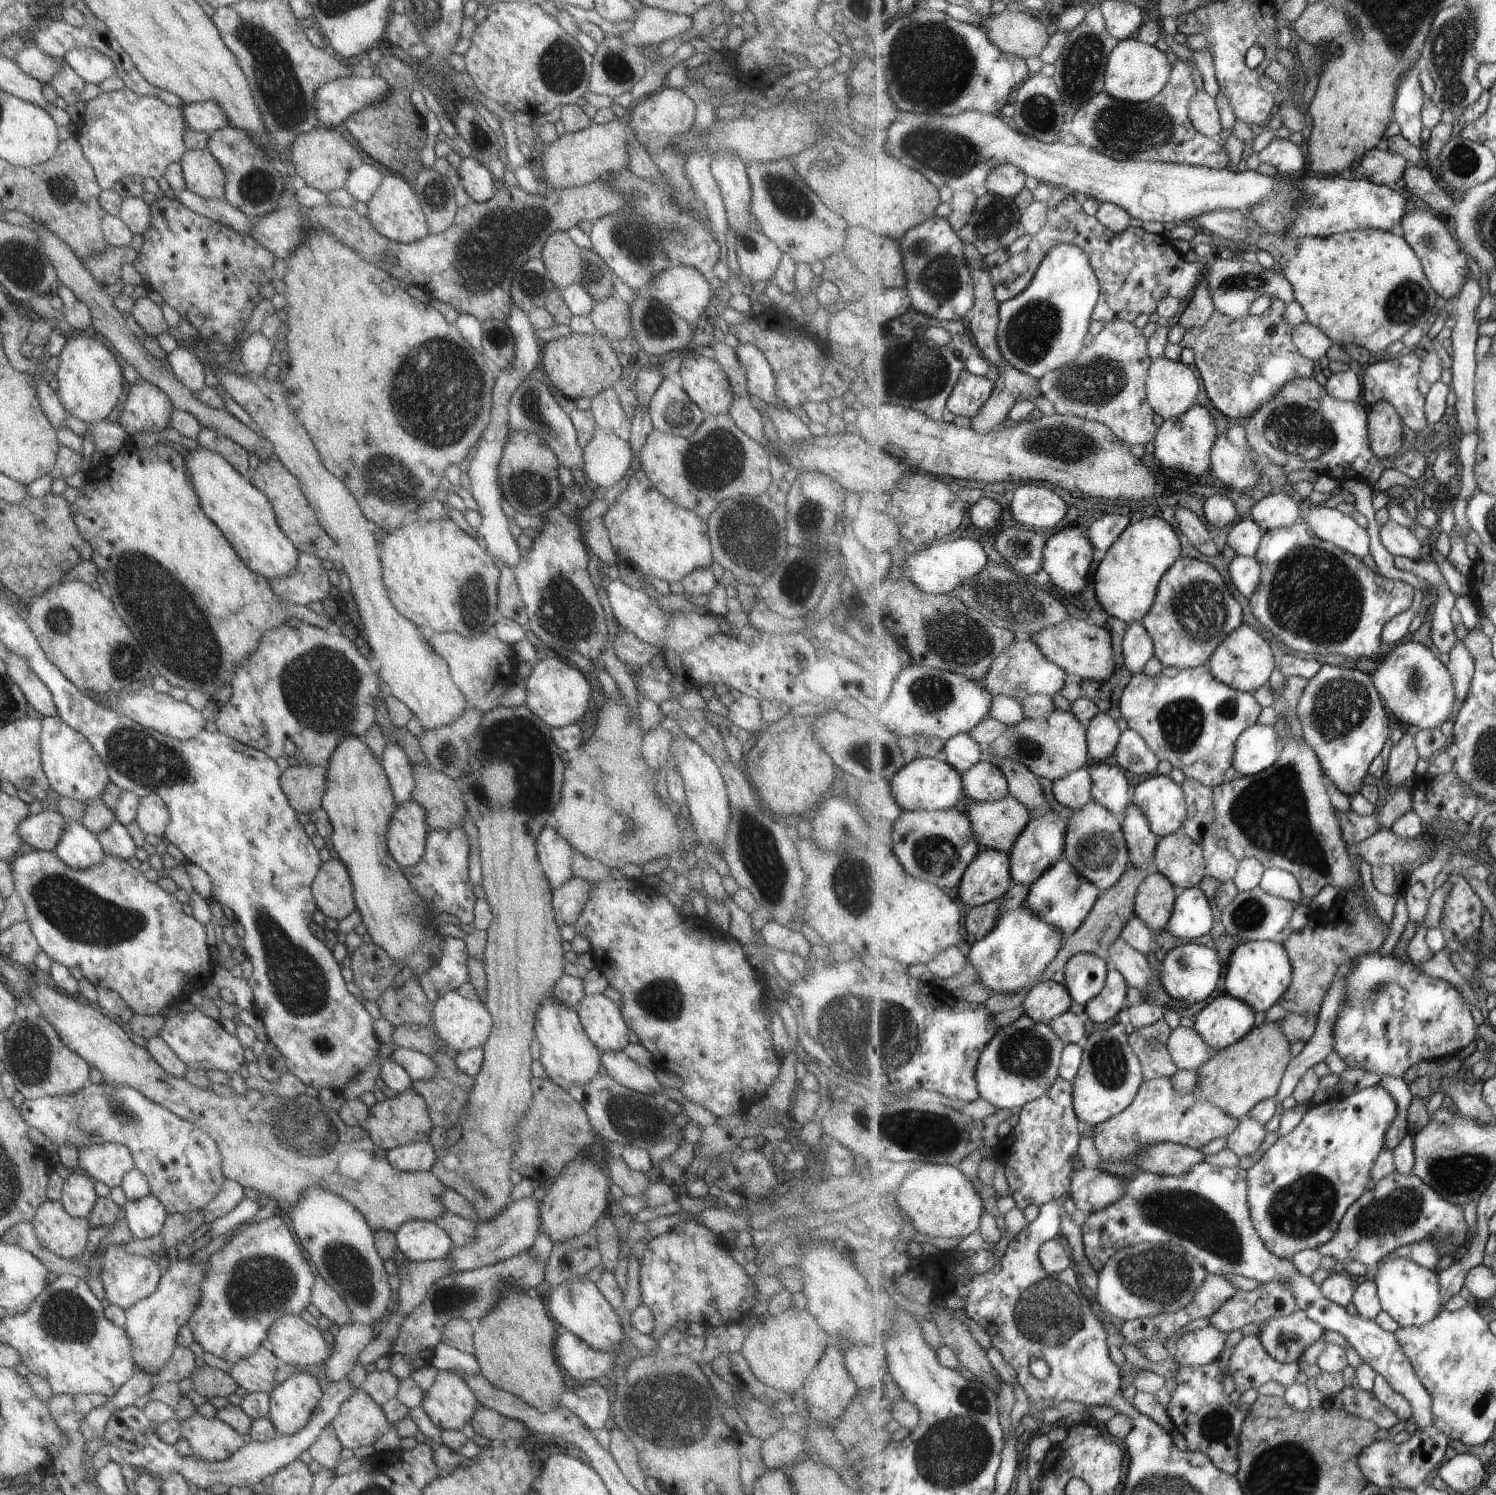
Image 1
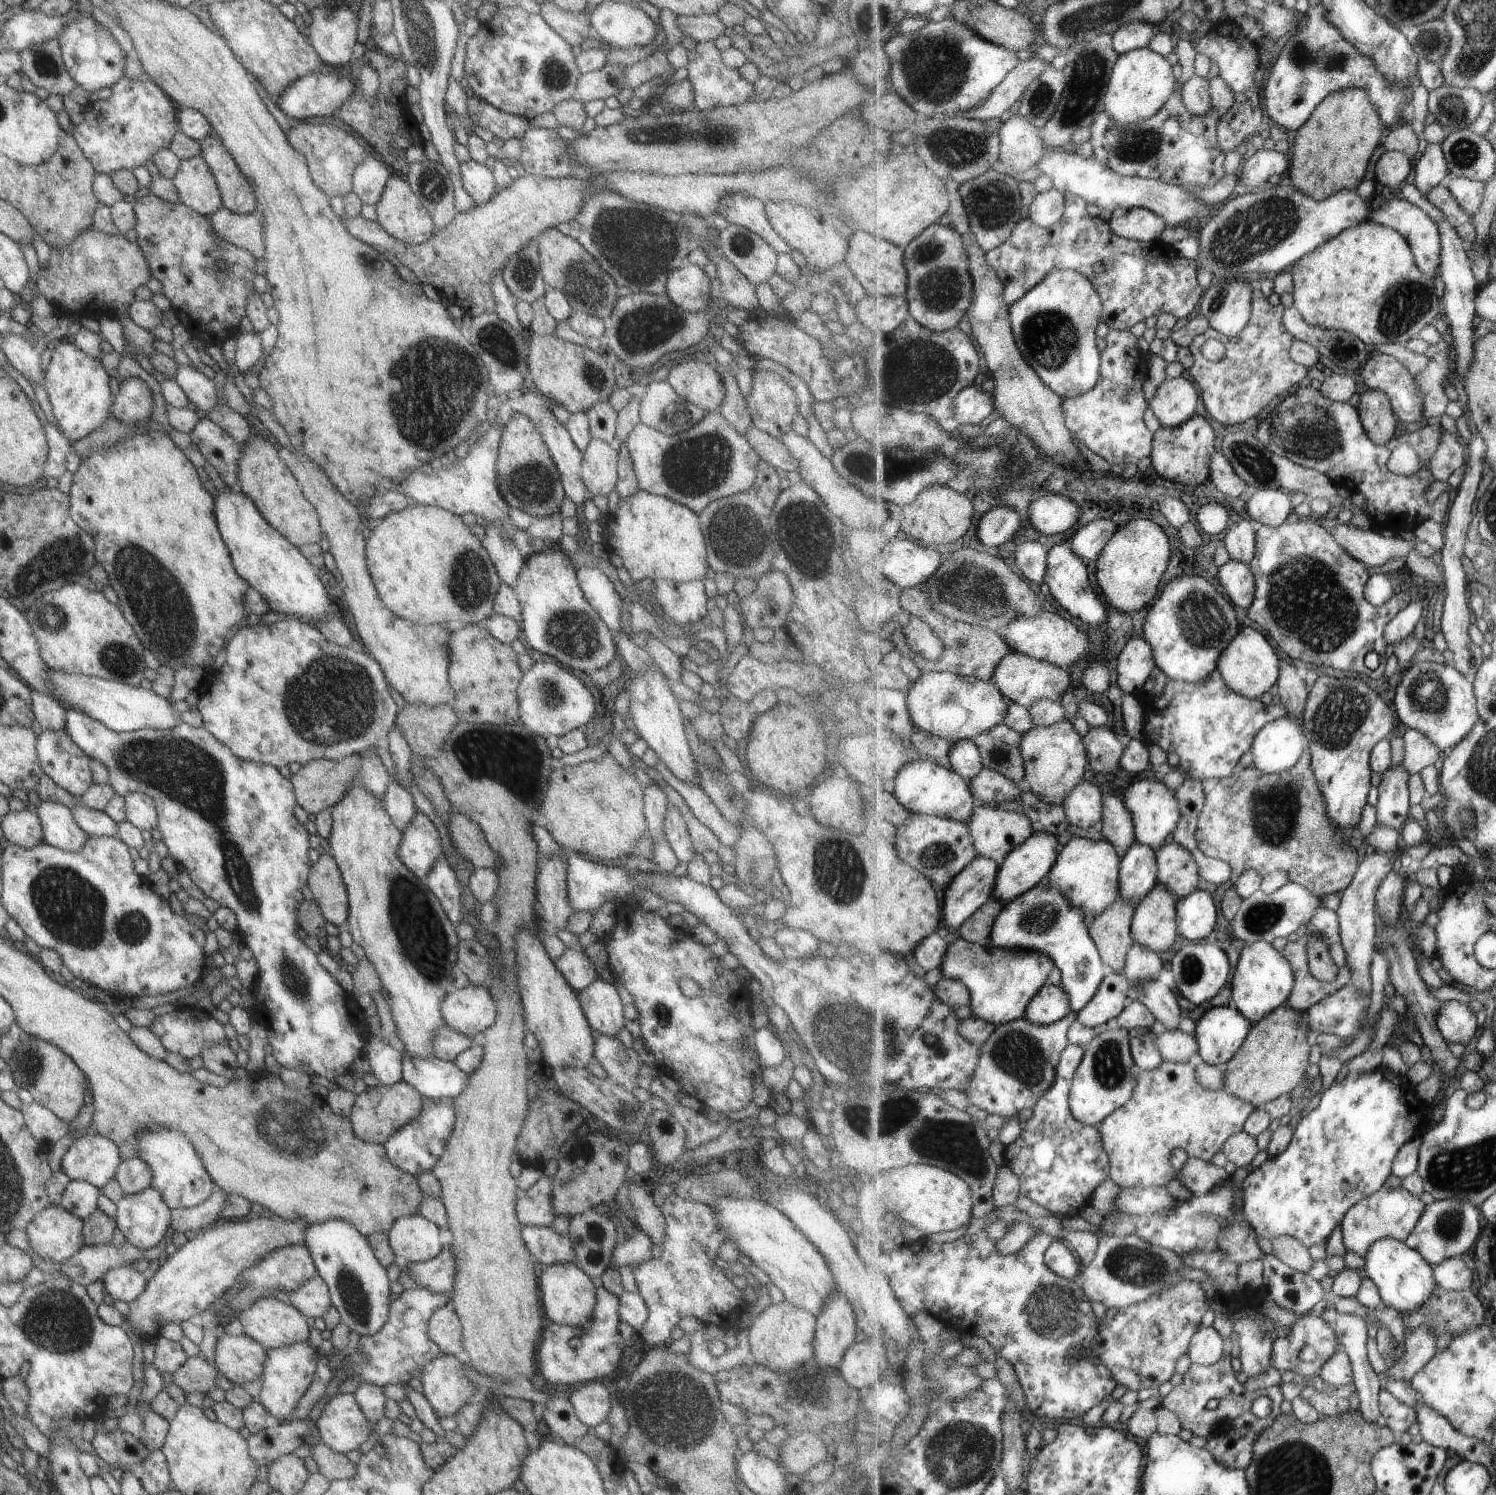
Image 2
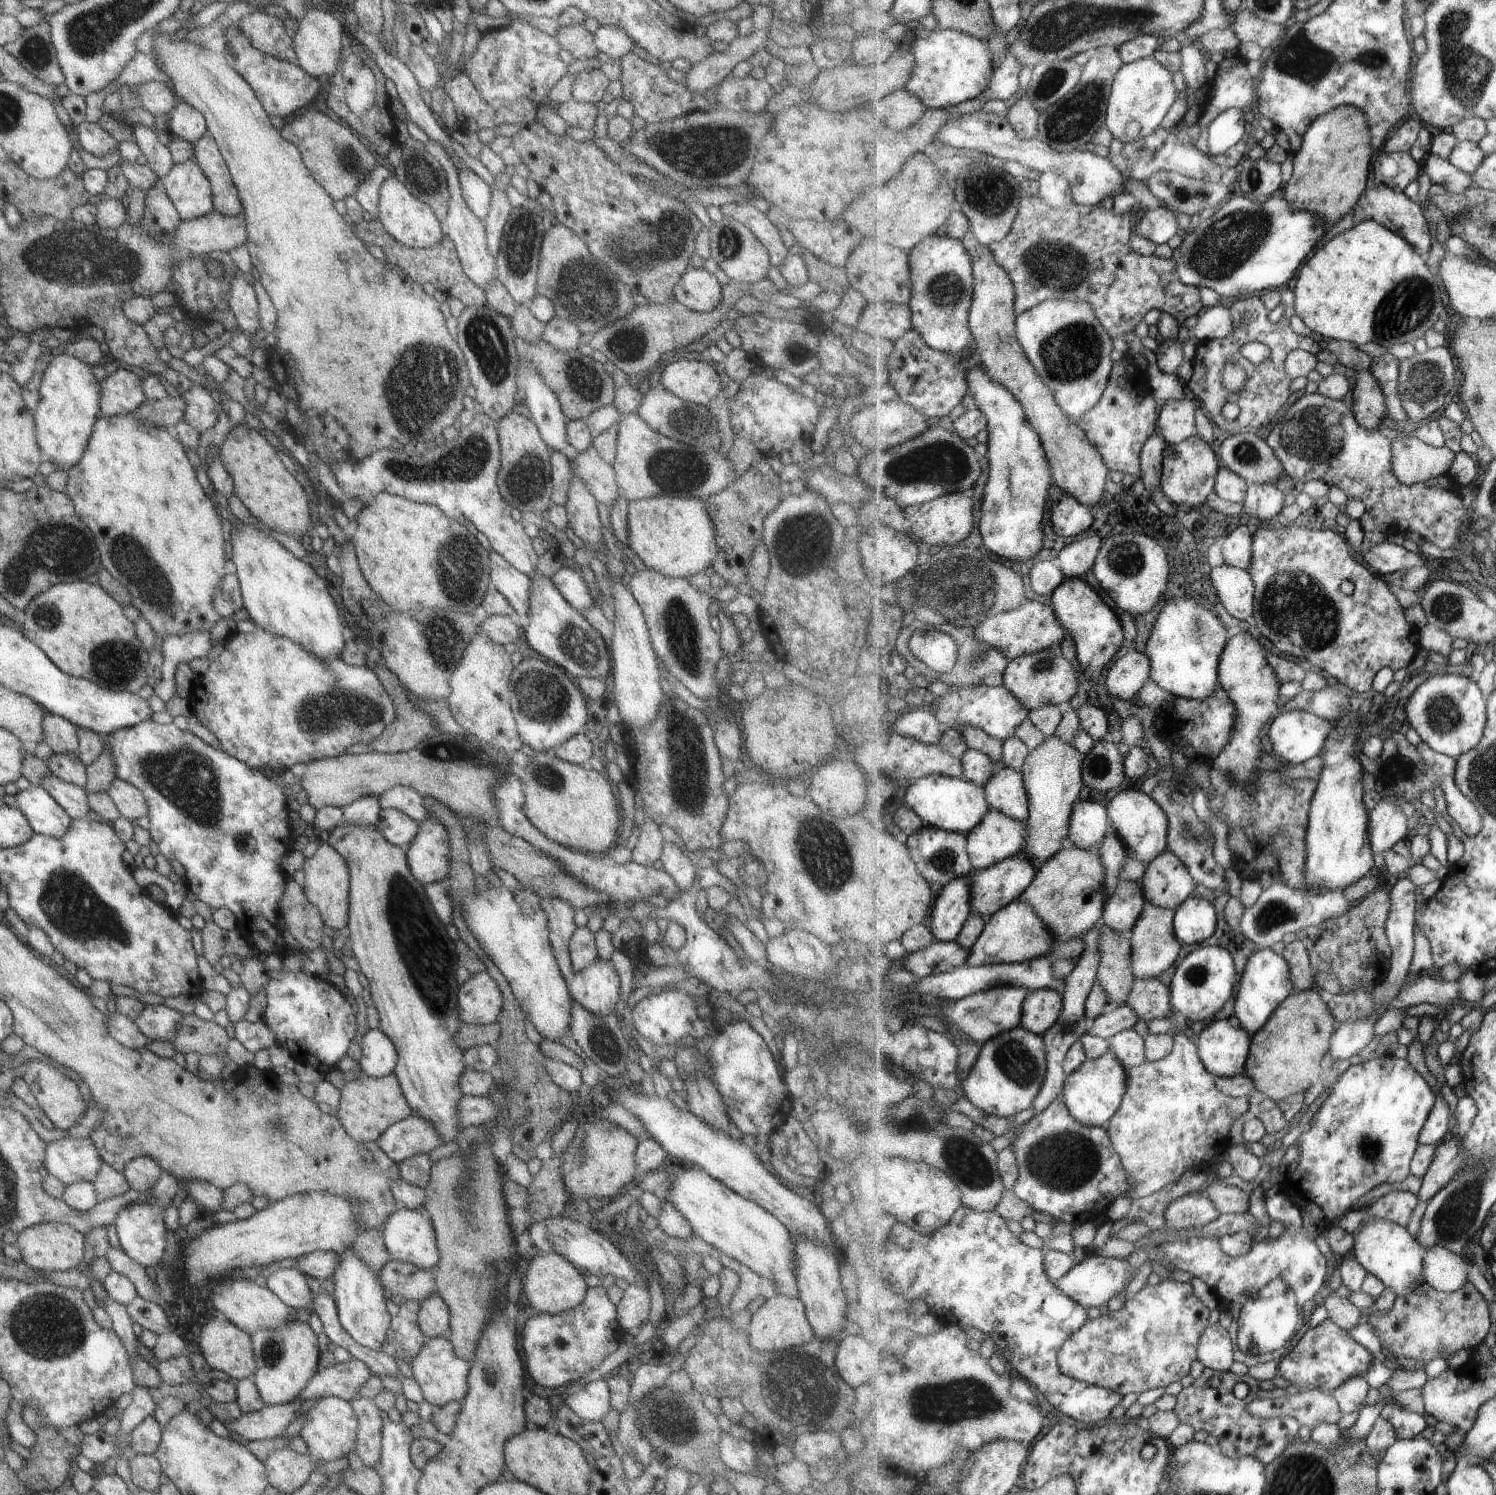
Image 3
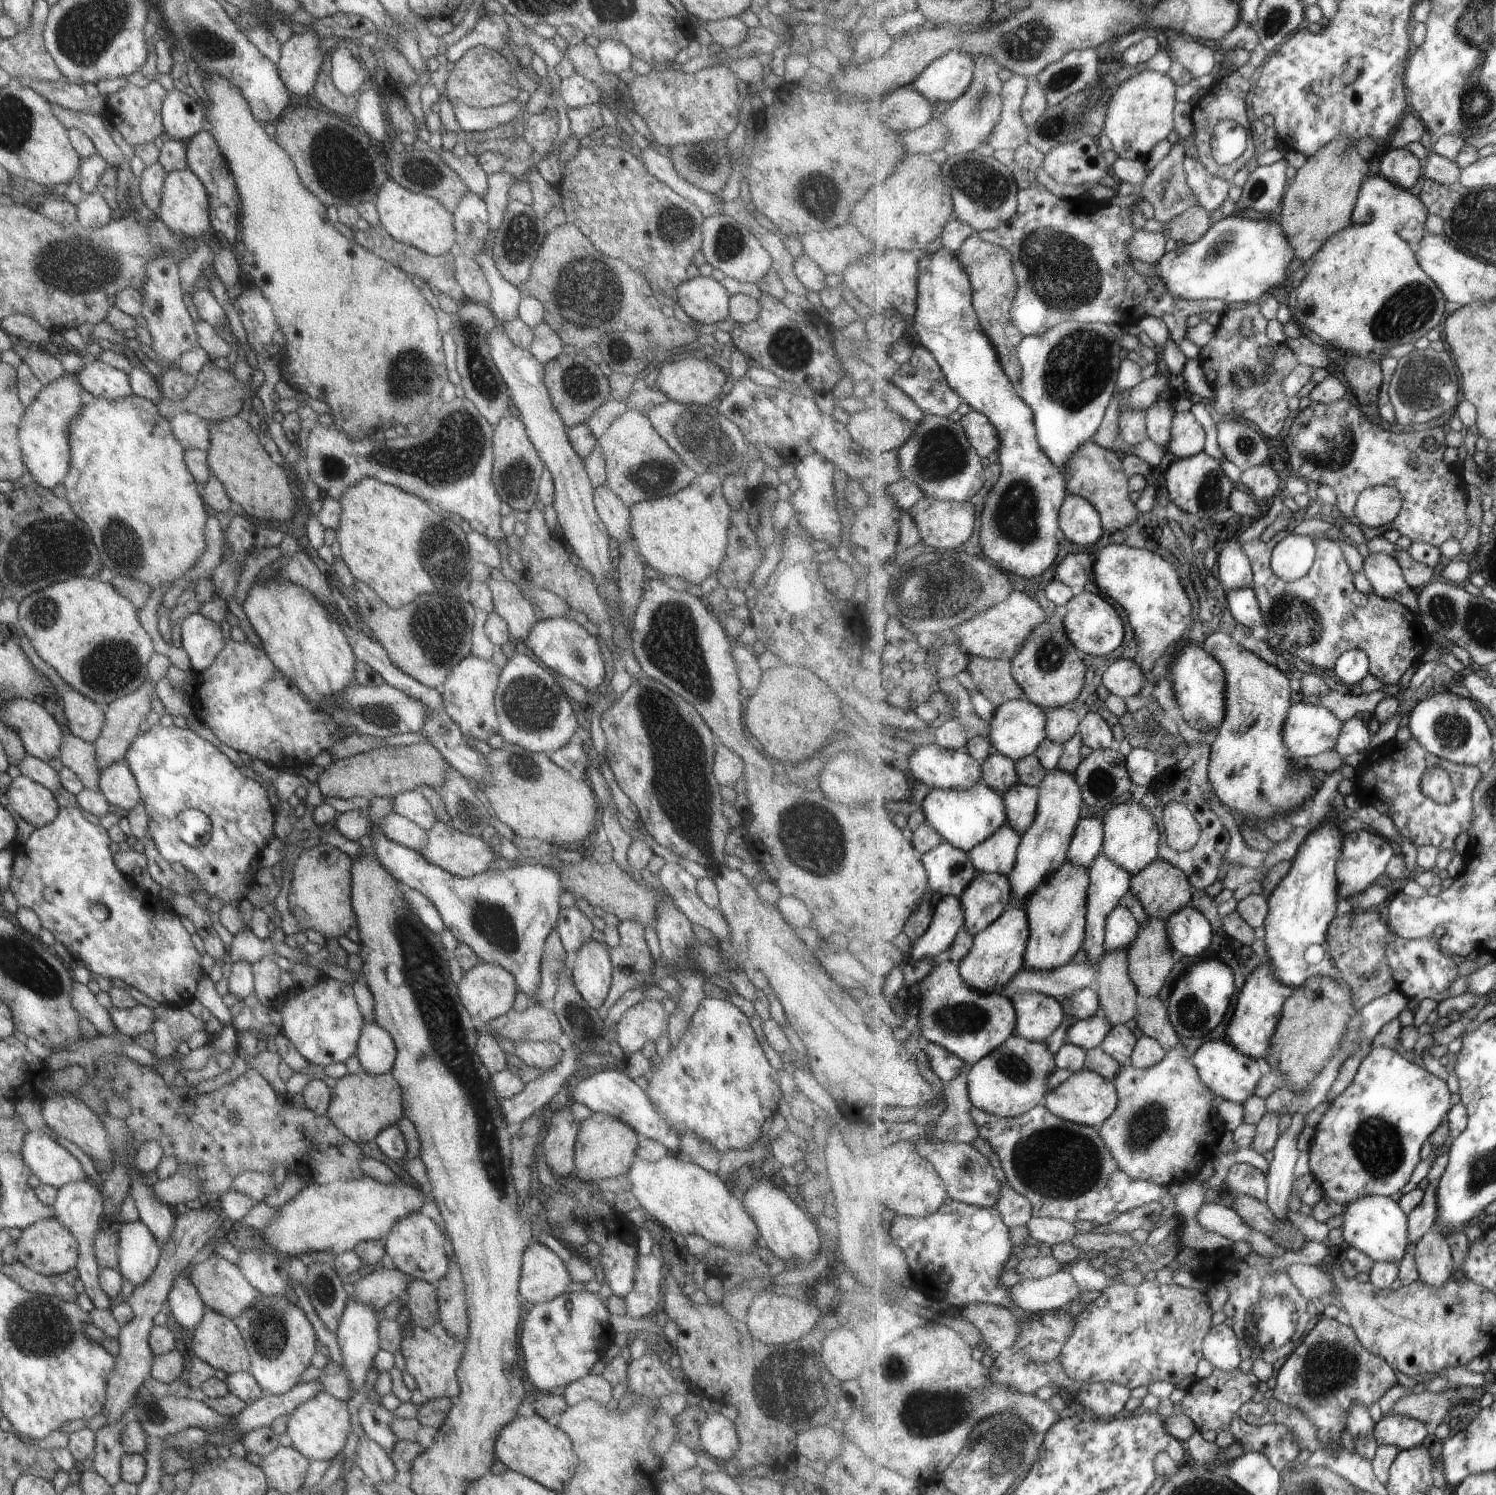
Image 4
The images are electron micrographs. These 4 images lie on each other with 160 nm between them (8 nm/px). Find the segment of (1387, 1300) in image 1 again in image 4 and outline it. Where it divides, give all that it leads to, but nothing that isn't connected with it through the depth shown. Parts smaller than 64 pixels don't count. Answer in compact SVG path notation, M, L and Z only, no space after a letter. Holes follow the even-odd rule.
M1362 1195L1345 1208L1341 1228L1349 1247L1368 1254L1376 1262L1397 1263L1403 1260L1409 1244L1413 1242L1409 1236L1408 1214L1400 1206L1397 1197Z

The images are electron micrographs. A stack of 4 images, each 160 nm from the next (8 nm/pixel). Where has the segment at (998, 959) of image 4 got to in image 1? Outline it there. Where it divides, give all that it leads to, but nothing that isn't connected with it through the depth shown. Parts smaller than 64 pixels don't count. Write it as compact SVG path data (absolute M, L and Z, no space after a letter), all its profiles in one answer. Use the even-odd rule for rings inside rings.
M1063 858L1030 885L1028 909L1043 917L1045 922L1060 930L1067 938L1080 928L1092 912L1101 891L1097 885L1085 878L1069 859ZM1082 952L1073 955L1066 963L1064 985L1068 987L1074 1002L1086 1005L1106 985L1106 960L1095 953Z

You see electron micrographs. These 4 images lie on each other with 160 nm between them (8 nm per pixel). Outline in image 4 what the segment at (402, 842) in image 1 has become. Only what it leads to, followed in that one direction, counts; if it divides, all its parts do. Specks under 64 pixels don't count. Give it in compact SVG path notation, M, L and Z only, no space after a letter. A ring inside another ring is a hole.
M437 820L431 825L431 828L426 830L424 845L416 853L421 855L425 862L438 866L441 870L456 877L468 877L485 871L489 862L498 857L492 853L492 850L489 850L481 837L459 832L450 824L446 825Z

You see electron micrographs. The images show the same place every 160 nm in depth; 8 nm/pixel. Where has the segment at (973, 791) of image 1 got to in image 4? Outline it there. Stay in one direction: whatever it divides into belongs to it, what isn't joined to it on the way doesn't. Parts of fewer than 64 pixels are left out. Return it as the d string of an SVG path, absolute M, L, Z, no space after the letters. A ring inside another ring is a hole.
M1025 782L1016 784L1003 794L1007 806L1007 824L1023 834L1037 814L1039 789Z

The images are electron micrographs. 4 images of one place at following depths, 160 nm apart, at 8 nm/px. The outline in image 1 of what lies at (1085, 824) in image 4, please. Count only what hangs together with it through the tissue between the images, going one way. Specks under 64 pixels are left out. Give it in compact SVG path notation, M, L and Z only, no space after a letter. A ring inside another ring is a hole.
M1087 767L1077 769L1054 782L1056 799L1067 808L1080 809L1091 802L1094 799L1092 788L1092 776Z

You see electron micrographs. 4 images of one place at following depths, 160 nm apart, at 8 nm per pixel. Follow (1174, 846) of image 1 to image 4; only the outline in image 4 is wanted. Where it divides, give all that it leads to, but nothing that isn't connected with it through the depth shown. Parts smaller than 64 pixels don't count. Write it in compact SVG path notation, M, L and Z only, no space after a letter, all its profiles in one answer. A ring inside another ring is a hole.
M1157 859L1139 874L1133 875L1131 883L1133 892L1140 898L1147 914L1164 921L1168 921L1173 913L1191 904L1193 898L1191 886L1192 882L1189 880L1188 874L1165 859Z

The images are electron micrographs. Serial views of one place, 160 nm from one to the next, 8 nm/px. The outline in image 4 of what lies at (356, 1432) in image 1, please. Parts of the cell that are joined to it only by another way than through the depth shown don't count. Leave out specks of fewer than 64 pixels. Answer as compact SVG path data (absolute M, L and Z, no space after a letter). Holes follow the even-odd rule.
M319 1391L313 1398L298 1404L288 1415L286 1422L287 1436L291 1439L293 1447L301 1456L307 1460L333 1459L341 1449L349 1432L351 1420L347 1414L347 1406L342 1400Z

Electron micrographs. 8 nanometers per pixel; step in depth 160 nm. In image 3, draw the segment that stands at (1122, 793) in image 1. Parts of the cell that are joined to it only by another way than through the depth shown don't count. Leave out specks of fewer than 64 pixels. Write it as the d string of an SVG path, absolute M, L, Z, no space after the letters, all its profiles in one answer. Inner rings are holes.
M1113 826L1107 831L1103 842L1100 844L1099 852L1106 868L1106 893L1108 894L1107 900L1109 900L1120 881L1117 879L1119 868L1121 868L1123 860L1128 857L1125 843Z

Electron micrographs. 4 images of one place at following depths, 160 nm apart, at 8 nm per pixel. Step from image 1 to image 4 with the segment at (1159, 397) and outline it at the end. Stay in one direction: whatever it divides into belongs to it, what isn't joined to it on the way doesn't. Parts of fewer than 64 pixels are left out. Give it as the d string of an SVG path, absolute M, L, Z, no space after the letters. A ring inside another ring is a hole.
M1189 410L1174 414L1171 432L1172 440L1168 446L1171 457L1187 458L1203 452L1207 434Z

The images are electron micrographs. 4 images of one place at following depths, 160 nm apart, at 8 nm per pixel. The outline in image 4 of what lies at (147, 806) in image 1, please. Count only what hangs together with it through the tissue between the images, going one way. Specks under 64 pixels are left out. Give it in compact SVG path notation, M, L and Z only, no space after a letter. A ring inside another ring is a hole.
M123 759L101 770L98 776L98 790L109 804L120 810L128 811L140 803L135 779Z

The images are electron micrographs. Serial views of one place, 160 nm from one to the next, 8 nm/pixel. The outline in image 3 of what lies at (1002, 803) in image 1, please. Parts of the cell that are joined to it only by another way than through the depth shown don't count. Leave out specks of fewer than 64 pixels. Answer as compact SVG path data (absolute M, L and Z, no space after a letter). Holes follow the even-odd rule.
M992 808L967 838L974 868L986 869L1023 851L1029 827L1027 820L1007 816Z

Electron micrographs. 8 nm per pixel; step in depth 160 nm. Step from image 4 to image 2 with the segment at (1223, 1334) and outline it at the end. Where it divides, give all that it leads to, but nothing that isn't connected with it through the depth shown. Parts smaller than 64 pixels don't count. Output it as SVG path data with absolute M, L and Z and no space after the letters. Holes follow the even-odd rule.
M1213 1327L1199 1329L1192 1338L1188 1356L1192 1363L1212 1365L1221 1360L1228 1352L1229 1341Z

